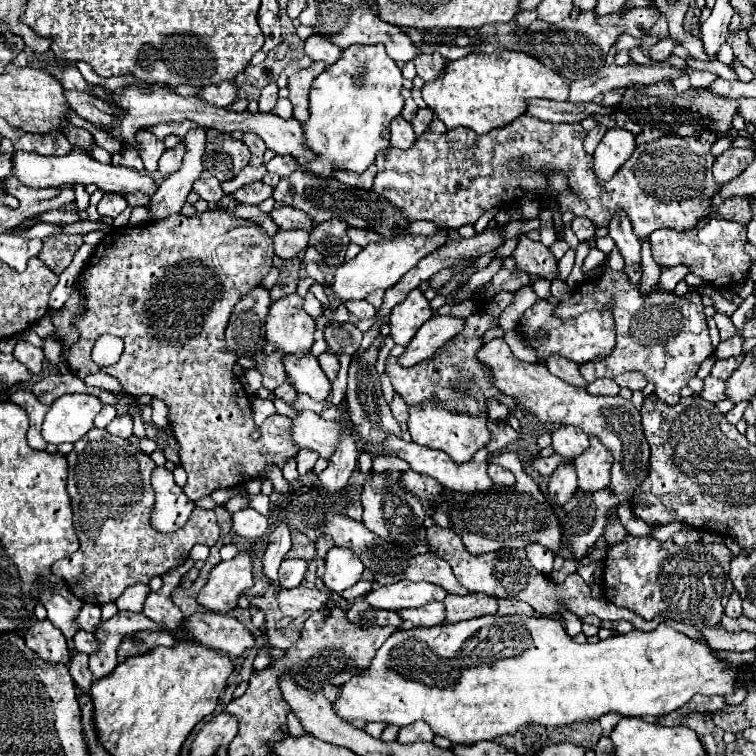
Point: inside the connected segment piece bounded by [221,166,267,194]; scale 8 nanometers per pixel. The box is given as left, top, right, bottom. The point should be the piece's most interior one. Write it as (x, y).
(249, 174)

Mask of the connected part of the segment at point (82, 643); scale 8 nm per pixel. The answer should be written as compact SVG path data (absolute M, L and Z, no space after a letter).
M77 632L75 638L73 638L73 644L77 648L77 652L83 652L87 656L95 654L99 650L99 640L95 638L95 634L89 634L89 632Z

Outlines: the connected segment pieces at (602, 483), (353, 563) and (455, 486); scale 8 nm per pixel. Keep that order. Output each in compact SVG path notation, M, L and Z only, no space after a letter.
M589 436L591 446L575 458L573 466L579 478L579 488L583 492L597 492L605 488L611 480L611 464L613 454L609 448L601 444L597 436Z
M333 546L325 554L325 570L323 570L321 580L331 592L339 594L351 588L353 584L357 584L361 580L363 570L365 566L361 564L359 556L355 556L355 552Z
M389 436L387 442L383 444L383 448L387 448L387 452L393 456L399 456L403 460L407 460L411 464L411 468L415 472L421 472L421 474L427 474L435 480L439 480L439 484L443 484L445 488L451 488L451 490L457 490L457 492L469 492L469 494L477 494L477 492L485 492L493 486L491 478L487 476L487 459L489 458L489 452L487 450L479 450L471 462L467 464L455 464L449 456L445 456L441 450L429 450L429 448L421 448L419 444L415 442L405 442L401 440L399 436Z

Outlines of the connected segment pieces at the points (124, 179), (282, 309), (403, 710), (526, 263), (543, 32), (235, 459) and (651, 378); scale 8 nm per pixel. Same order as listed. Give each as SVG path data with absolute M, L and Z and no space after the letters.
M71 150L67 156L41 156L35 152L15 152L13 154L13 176L17 176L25 186L31 188L57 188L61 184L95 184L103 192L145 192L149 196L155 194L157 184L153 178L143 176L137 170L123 168L123 166L111 166L111 164L99 164L89 154Z
M299 294L285 296L271 304L265 322L265 340L283 354L305 356L313 346L315 320L303 310Z
M481 616L459 624L397 630L377 650L371 668L341 686L341 696L333 706L337 716L347 722L381 720L401 728L425 720L435 734L451 742L475 744L515 732L527 722L555 728L597 720L607 712L621 716L665 716L687 704L693 694L731 694L741 668L731 664L725 668L725 664L729 662L717 658L707 644L693 642L667 624L659 624L651 632L633 630L599 640L597 644L577 644L565 632L559 618Z
M525 234L519 236L519 244L513 256L517 262L517 270L523 270L531 276L545 278L549 282L557 280L559 276L559 268L557 268L557 260L553 252L547 246L543 246L541 242L529 240Z
M633 8L627 16L607 16L607 20L595 20L595 12L581 12L577 18L565 18L557 24L547 24L543 20L531 22L527 28L519 28L515 20L507 24L485 24L483 28L469 28L469 30L429 30L419 32L415 28L403 28L409 38L421 48L423 54L439 52L447 60L459 60L467 54L489 54L499 50L515 50L525 52L537 58L541 64L563 76L565 80L579 80L579 76L591 76L605 66L605 58L609 48L615 44L617 36L627 32L635 38L641 38L659 18L659 10L653 8Z
M215 208L191 218L177 214L169 216L167 220L115 228L97 244L83 272L85 278L79 284L87 298L87 314L75 320L81 338L69 350L69 370L79 378L99 372L99 366L91 360L91 348L95 340L101 334L115 334L123 338L125 348L121 360L115 366L101 370L117 378L123 390L131 396L149 394L169 406L169 426L177 438L181 466L189 478L183 492L193 502L209 496L213 490L237 488L253 478L261 478L265 466L269 464L283 468L287 458L297 454L297 448L291 444L291 420L287 416L275 414L267 418L269 422L261 426L261 438L257 442L251 440L251 432L255 430L251 402L243 390L241 380L235 382L233 364L237 362L237 356L227 348L225 342L225 326L233 306L241 296L245 296L245 292L261 282L271 266L271 236L267 236L253 222Z
M605 262L603 272L595 280L583 284L567 302L559 304L557 316L575 318L585 310L601 310L607 302L613 304L617 346L607 358L583 364L579 368L583 378L587 382L595 382L599 378L615 378L617 374L635 370L641 372L647 382L655 384L653 392L659 400L675 406L679 402L679 390L687 386L687 382L697 374L701 362L713 354L701 294L689 290L685 296L677 296L675 292L661 290L657 284L653 292L645 296L641 294L639 284L629 282L625 272L615 272Z

